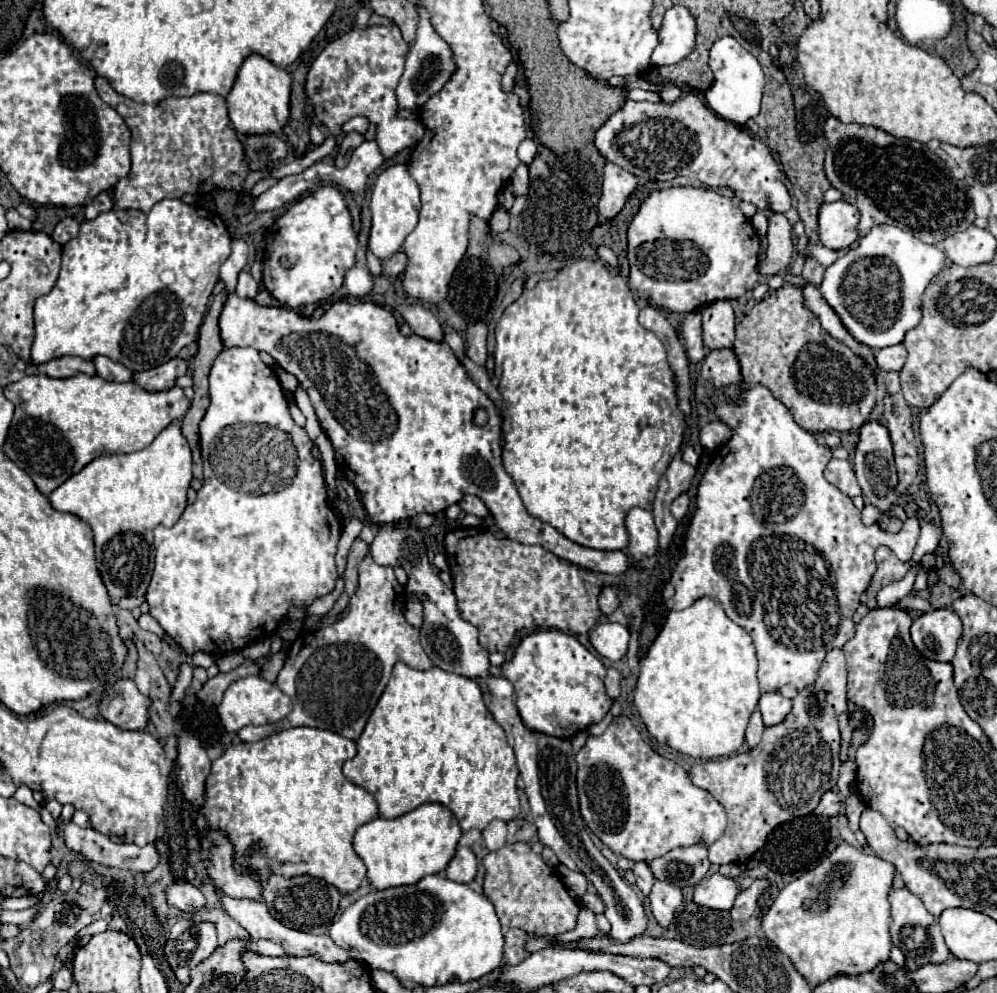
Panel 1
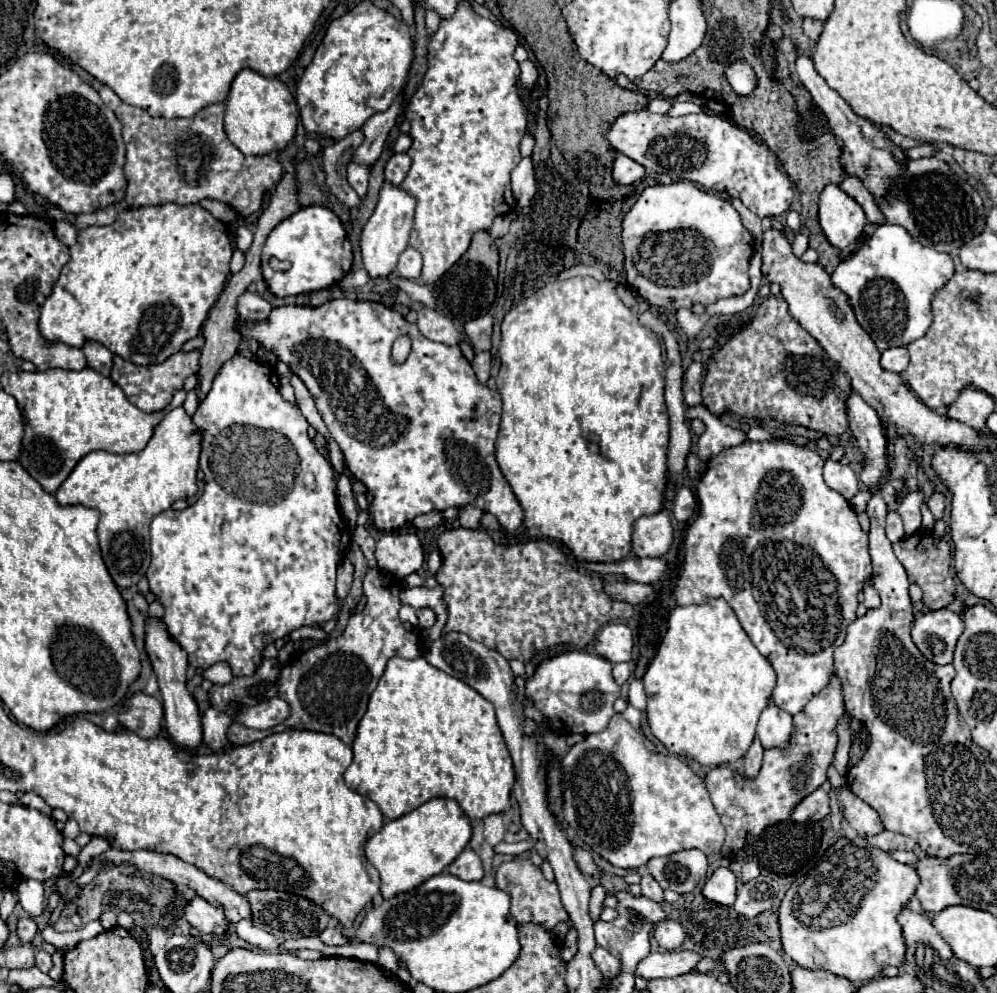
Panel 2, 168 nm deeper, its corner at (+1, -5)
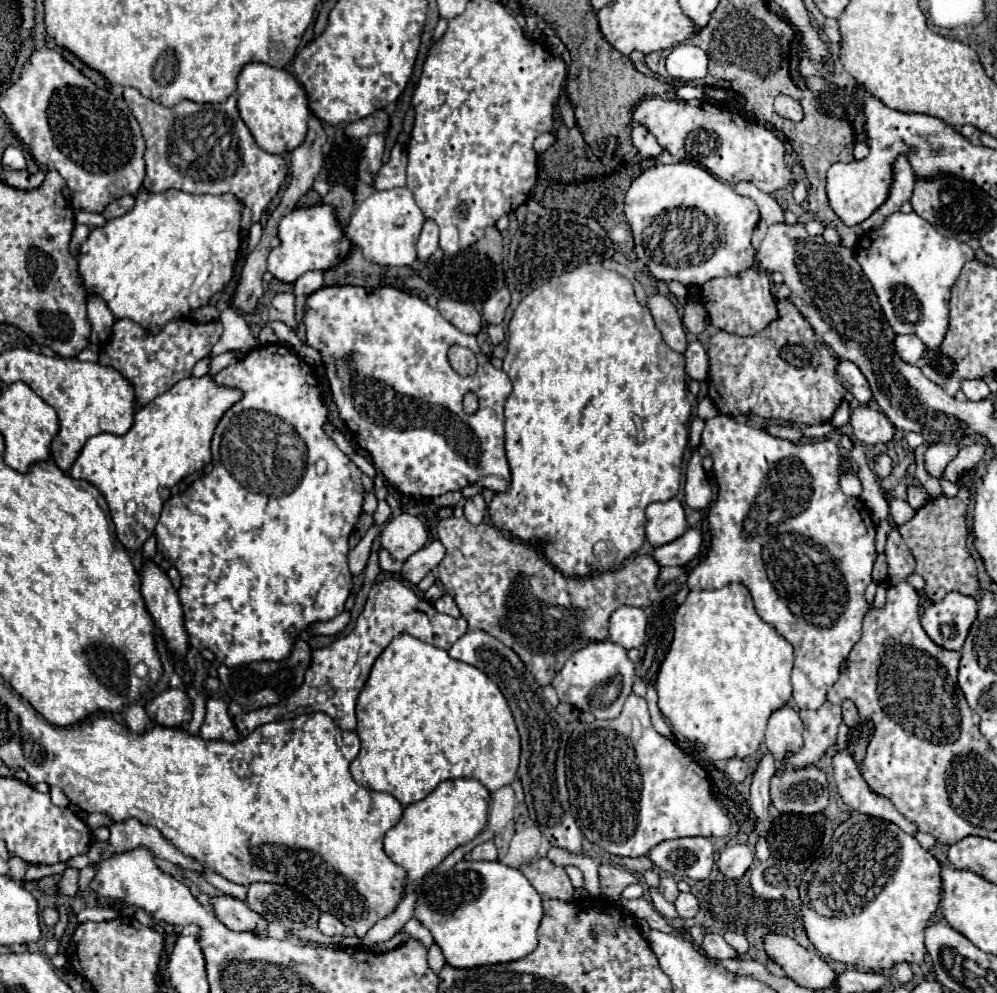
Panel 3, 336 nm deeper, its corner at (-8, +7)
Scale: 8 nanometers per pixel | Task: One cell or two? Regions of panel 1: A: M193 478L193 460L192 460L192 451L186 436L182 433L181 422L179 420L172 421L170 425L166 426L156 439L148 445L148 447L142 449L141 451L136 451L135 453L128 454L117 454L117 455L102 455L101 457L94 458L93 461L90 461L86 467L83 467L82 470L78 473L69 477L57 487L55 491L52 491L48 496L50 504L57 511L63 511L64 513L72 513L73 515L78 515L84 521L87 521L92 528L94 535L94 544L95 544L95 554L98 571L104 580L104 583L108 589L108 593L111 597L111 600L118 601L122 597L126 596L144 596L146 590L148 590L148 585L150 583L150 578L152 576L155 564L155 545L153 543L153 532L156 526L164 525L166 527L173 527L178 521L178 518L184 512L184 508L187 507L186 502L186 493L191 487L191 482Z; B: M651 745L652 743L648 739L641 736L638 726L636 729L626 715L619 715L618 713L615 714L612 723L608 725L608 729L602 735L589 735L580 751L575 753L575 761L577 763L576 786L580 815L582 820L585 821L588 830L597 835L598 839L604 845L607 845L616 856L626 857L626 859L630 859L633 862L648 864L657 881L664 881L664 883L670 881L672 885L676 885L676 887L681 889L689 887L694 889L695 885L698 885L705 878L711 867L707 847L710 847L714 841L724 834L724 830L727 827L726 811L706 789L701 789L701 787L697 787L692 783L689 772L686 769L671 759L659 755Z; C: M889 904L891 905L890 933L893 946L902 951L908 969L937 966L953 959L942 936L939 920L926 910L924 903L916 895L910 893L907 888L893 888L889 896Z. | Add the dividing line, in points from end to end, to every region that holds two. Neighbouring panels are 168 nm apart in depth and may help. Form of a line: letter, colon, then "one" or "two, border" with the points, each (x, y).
A: one
B: two, border (706, 847), (703, 844), (692, 844), (672, 848), (662, 856), (658, 856), (646, 863)
C: one

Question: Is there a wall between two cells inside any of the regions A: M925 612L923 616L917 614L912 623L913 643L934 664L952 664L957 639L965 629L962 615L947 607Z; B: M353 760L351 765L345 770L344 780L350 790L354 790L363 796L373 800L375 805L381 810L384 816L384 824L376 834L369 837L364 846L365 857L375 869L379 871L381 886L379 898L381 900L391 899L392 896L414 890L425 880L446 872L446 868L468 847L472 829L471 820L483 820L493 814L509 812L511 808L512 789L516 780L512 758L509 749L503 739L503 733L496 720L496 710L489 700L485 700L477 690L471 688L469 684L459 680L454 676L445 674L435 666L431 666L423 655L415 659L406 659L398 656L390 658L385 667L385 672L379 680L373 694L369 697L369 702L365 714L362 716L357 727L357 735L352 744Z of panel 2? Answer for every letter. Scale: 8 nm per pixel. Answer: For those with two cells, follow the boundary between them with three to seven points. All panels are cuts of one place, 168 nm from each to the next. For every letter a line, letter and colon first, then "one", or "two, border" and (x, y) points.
A: one
B: two, border (385, 820), (399, 817), (433, 797), (449, 797), (459, 806), (460, 810), (470, 821)

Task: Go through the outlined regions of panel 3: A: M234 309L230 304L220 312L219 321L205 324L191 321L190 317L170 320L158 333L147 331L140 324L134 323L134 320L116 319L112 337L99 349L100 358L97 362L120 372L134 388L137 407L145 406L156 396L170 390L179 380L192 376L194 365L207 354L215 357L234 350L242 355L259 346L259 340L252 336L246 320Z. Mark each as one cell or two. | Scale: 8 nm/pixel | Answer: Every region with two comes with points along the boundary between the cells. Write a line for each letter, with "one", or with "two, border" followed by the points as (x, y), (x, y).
A: two, border (219, 320), (222, 332), (221, 336), (212, 346), (211, 353)

